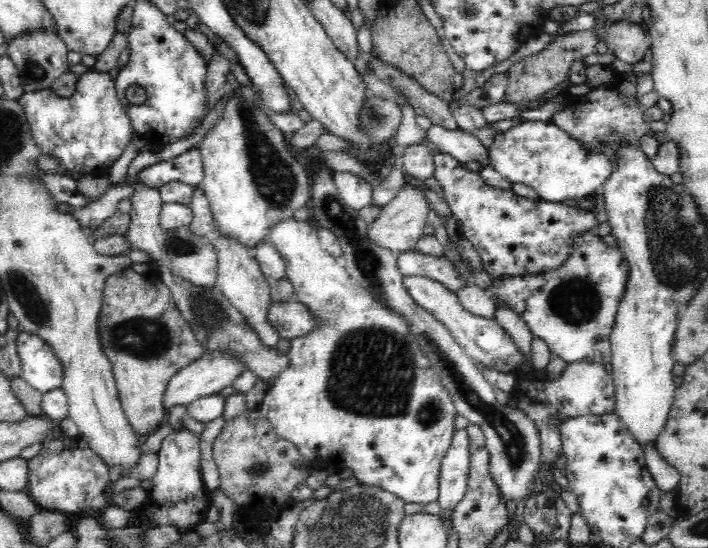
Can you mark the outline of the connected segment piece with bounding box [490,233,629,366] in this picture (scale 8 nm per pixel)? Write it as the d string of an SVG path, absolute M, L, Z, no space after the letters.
M584 233L573 240L569 258L556 270L548 275L520 275L506 277L506 280L492 280L490 292L495 300L505 302L522 321L526 322L533 336L538 336L546 342L551 353L564 360L572 362L594 362L603 366L612 362L612 342L610 336L614 330L617 308L629 277L629 264L623 258L619 247L608 246L598 234Z

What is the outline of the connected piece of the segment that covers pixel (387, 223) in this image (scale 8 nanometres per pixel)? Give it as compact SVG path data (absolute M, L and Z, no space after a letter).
M406 182L397 192L395 198L381 208L378 218L367 225L367 236L371 242L392 252L403 253L415 250L418 239L424 234L424 226L428 223L429 211L430 206L424 191Z

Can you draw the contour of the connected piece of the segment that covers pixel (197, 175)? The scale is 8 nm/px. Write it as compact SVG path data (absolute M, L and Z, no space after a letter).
M194 146L179 156L142 168L135 181L159 192L159 188L170 181L199 186L204 173L202 153Z

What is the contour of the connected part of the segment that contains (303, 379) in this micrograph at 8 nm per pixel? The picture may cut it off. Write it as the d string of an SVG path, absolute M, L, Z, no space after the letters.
M293 218L278 221L269 232L269 240L279 250L279 253L285 260L286 277L293 288L293 299L302 303L306 309L310 310L310 314L313 314L317 326L308 335L290 339L290 348L286 352L288 367L282 370L270 382L266 395L258 407L259 413L263 414L272 423L278 438L294 443L294 446L301 452L303 458L311 462L320 458L322 462L333 463L338 470L349 468L352 471L352 477L356 480L356 484L386 489L388 493L401 498L404 504L414 502L414 504L422 504L424 506L425 504L430 504L430 502L436 502L439 499L439 474L442 468L442 458L445 458L446 452L450 448L455 429L454 419L458 414L454 403L452 403L450 393L442 387L442 381L434 373L432 363L426 359L426 355L422 353L418 342L414 341L406 319L401 314L387 308L387 306L383 306L366 289L358 286L352 280L350 273L345 269L343 261L336 260L328 251L321 247L317 229L312 228L308 222L299 222Z

